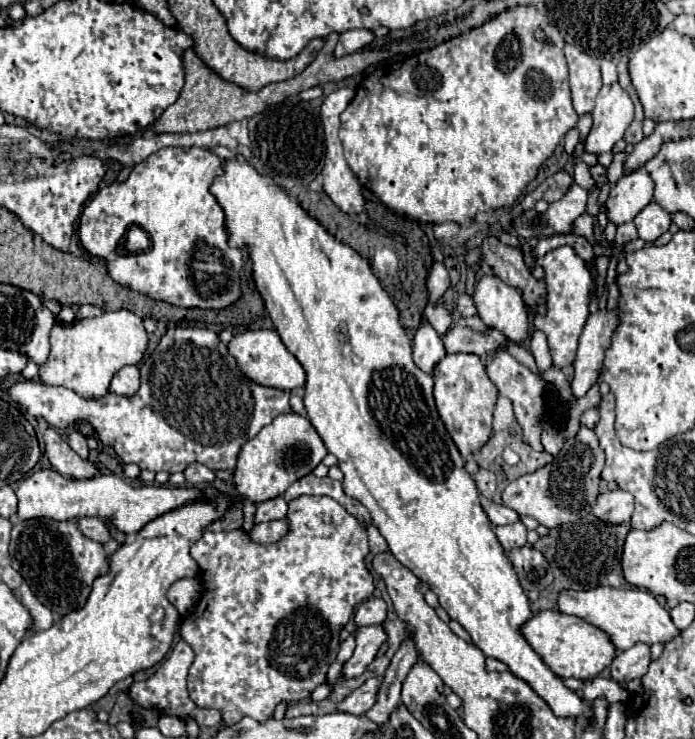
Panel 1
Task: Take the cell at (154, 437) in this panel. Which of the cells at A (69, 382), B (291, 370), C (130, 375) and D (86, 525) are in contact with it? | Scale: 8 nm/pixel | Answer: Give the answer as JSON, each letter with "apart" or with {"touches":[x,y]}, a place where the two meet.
{"A":{"touches":[73,391]},"B":{"touches":[249,377]},"C":{"touches":[137,389]},"D":"apart"}

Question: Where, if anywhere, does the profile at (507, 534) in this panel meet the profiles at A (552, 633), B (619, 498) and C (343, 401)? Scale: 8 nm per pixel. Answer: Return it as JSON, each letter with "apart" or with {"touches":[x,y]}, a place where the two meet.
{"A":"apart","B":"apart","C":{"touches":[499,541]}}

